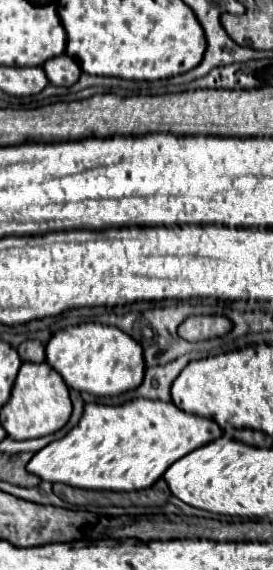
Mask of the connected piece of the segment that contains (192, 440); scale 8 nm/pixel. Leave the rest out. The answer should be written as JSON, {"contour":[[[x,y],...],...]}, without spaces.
{"contour":[[[136,398],[122,406],[86,404],[84,414],[64,438],[50,442],[28,462],[28,472],[48,482],[62,482],[88,490],[144,490],[150,488],[176,460],[222,436],[208,418],[192,416],[172,402]]]}

